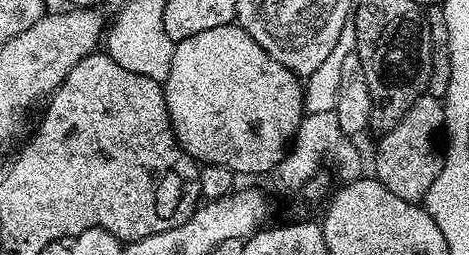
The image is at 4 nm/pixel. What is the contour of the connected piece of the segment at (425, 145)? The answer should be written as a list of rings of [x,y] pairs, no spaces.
[[[424,94],[405,110],[405,118],[393,126],[393,130],[382,133],[378,137],[379,145],[375,148],[375,171],[373,176],[382,182],[386,189],[397,198],[405,198],[416,202],[422,201],[429,186],[443,169],[441,155],[441,133],[443,122],[444,101],[440,97]]]

